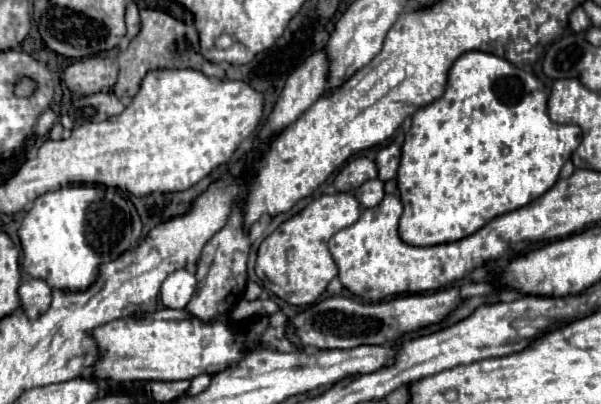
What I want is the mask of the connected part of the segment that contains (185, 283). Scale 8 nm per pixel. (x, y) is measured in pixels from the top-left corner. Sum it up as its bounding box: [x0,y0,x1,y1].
[160,270,196,308]

